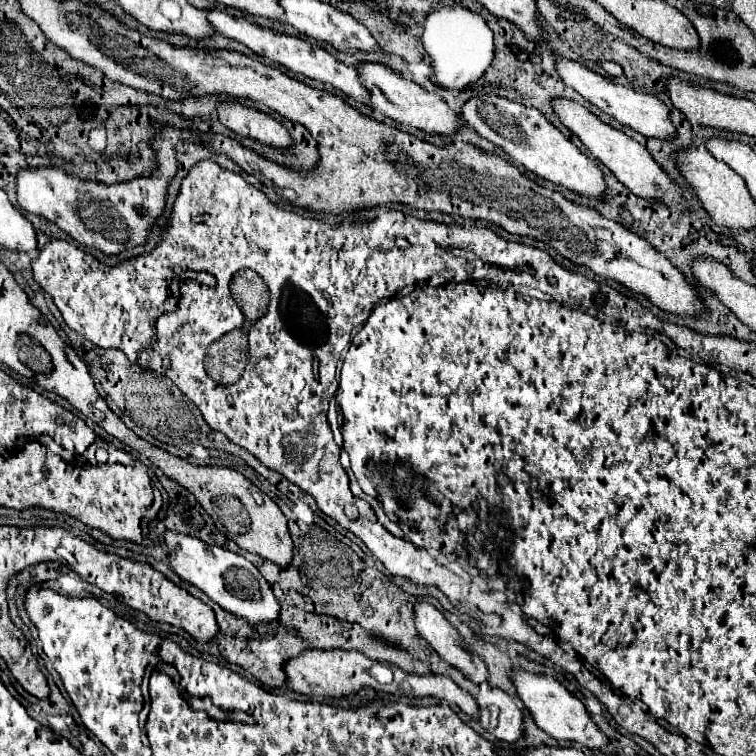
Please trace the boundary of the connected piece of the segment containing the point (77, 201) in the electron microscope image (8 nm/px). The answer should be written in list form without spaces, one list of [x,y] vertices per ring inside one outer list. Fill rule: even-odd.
[[[161,130],[159,138],[155,138],[155,150],[159,160],[159,172],[151,178],[137,178],[121,184],[97,184],[85,182],[75,176],[69,176],[61,168],[37,168],[37,170],[21,170],[17,176],[17,202],[25,212],[45,216],[49,222],[57,224],[65,234],[77,240],[83,246],[97,248],[105,256],[117,256],[123,250],[147,244],[151,228],[157,224],[159,216],[167,204],[167,188],[169,182],[177,174],[177,142],[195,142],[211,152],[225,154],[229,158],[235,156],[237,140],[219,134],[199,134],[197,130]],[[169,152],[169,156],[167,156]],[[163,154],[165,156],[159,156]]]

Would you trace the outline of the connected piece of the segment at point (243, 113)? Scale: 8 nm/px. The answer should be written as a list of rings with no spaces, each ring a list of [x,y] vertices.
[[[227,102],[219,104],[217,108],[219,122],[225,124],[229,130],[233,130],[239,136],[253,138],[261,144],[273,146],[273,148],[291,148],[295,144],[293,136],[285,126],[281,126],[271,116],[257,112],[253,108],[245,108],[239,102]]]

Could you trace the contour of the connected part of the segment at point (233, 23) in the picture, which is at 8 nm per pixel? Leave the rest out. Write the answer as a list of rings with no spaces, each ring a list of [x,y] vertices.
[[[211,10],[209,12],[209,20],[213,22],[213,26],[217,26],[217,30],[227,36],[227,38],[233,38],[245,46],[249,46],[257,56],[263,56],[275,64],[281,64],[285,68],[289,68],[291,72],[297,72],[297,74],[303,74],[311,80],[317,80],[317,82],[325,82],[325,84],[331,84],[333,88],[341,90],[345,96],[351,96],[355,98],[359,104],[365,104],[369,106],[369,90],[365,90],[365,86],[361,84],[359,80],[359,74],[341,64],[339,60],[335,60],[327,50],[311,44],[309,40],[303,40],[303,38],[295,38],[295,36],[287,36],[287,34],[277,34],[269,28],[261,28],[261,26],[253,26],[251,22],[247,22],[245,18],[233,18],[225,12],[219,12],[219,10]]]

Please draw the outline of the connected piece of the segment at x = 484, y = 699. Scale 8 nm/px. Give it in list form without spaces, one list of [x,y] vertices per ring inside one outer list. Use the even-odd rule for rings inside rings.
[[[491,688],[485,694],[479,694],[477,702],[481,708],[479,724],[487,728],[493,736],[507,736],[509,744],[517,742],[523,736],[523,708],[519,708],[517,702],[503,690]],[[489,706],[497,706],[501,710],[497,726],[489,724]]]

